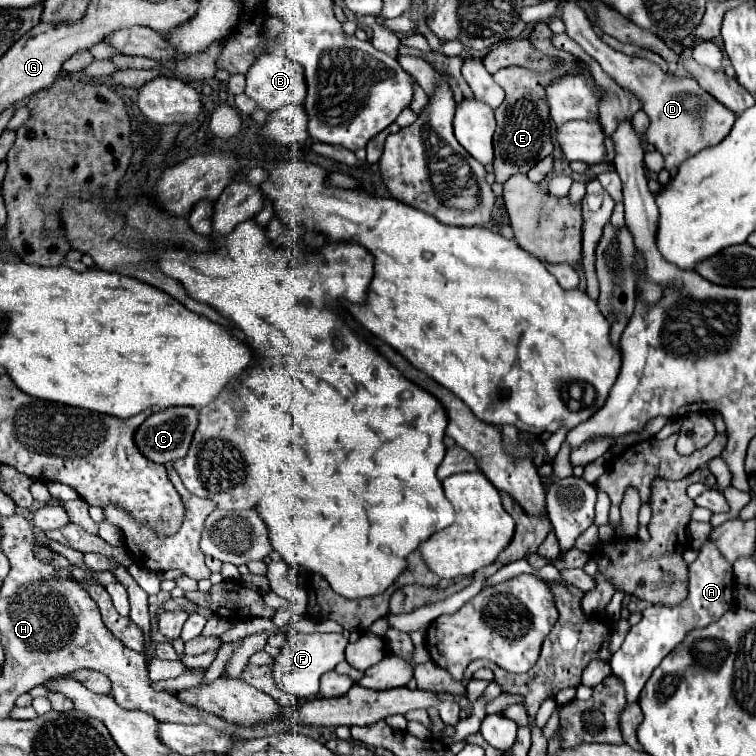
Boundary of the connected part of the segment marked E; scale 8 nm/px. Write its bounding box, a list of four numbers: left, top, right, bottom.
[494,23,592,183]

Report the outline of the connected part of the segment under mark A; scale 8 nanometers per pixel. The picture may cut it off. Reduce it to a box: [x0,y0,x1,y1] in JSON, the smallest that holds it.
[610,541,734,703]

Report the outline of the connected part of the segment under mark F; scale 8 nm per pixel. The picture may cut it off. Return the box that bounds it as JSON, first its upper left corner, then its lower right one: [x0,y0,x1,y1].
[272,631,349,697]

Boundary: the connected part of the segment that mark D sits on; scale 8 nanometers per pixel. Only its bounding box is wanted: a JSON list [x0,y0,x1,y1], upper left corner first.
[560,1,738,177]

